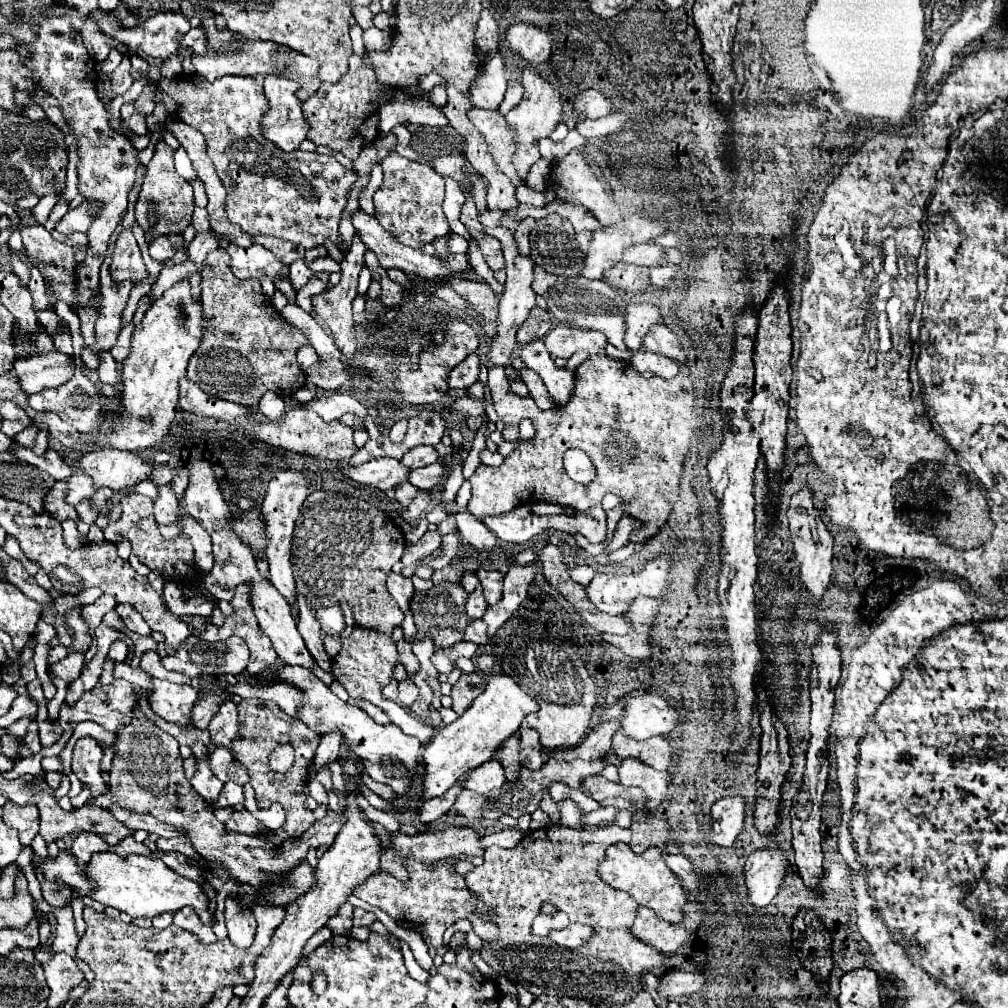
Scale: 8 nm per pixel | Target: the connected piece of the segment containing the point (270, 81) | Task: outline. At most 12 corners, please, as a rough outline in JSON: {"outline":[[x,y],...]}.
{"outline":[[268,75],[264,137],[290,153],[310,131],[298,83]]}

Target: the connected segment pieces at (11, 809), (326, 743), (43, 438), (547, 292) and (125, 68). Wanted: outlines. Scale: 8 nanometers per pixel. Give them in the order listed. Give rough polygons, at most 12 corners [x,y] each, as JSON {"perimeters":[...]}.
{"perimeters":[[[8,801],[2,808],[6,825],[20,831],[30,845],[40,825],[38,807]],[[342,734],[321,737],[314,756],[316,773],[341,761]],[[34,423],[38,427],[37,443],[32,450],[42,455],[48,448],[48,427],[44,423]],[[536,267],[534,291],[562,323],[625,350],[626,303],[606,281]],[[122,57],[122,63],[112,73],[114,95],[124,93],[132,85],[130,59]]]}

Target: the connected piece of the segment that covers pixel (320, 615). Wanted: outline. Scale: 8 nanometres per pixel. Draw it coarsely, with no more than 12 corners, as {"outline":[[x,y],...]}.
{"outline":[[322,607],[316,619],[324,635],[340,637],[346,623],[340,607]]}

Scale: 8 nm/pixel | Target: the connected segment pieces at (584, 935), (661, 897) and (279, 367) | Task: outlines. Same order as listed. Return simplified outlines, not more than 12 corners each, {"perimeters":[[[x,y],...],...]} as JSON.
{"perimeters":[[[570,923],[566,929],[550,931],[558,945],[586,945],[594,929]],[[608,847],[598,875],[670,923],[688,891],[650,847]],[[226,249],[202,267],[212,321],[186,377],[256,407],[306,383],[308,341]]]}

